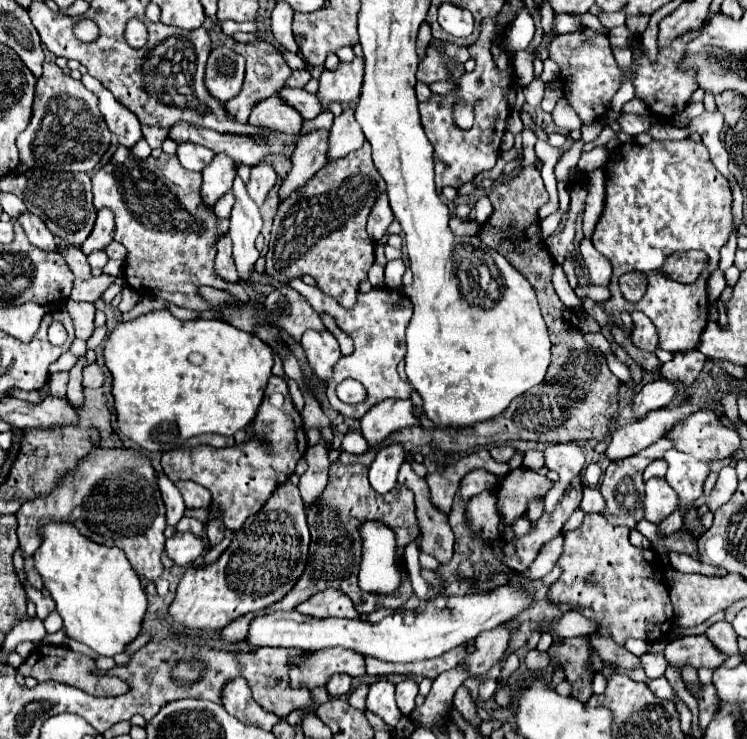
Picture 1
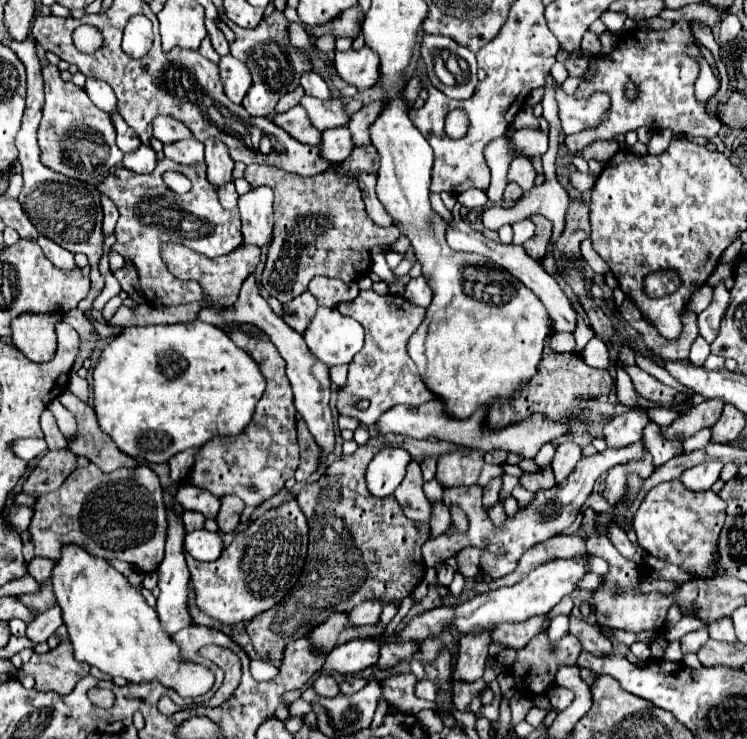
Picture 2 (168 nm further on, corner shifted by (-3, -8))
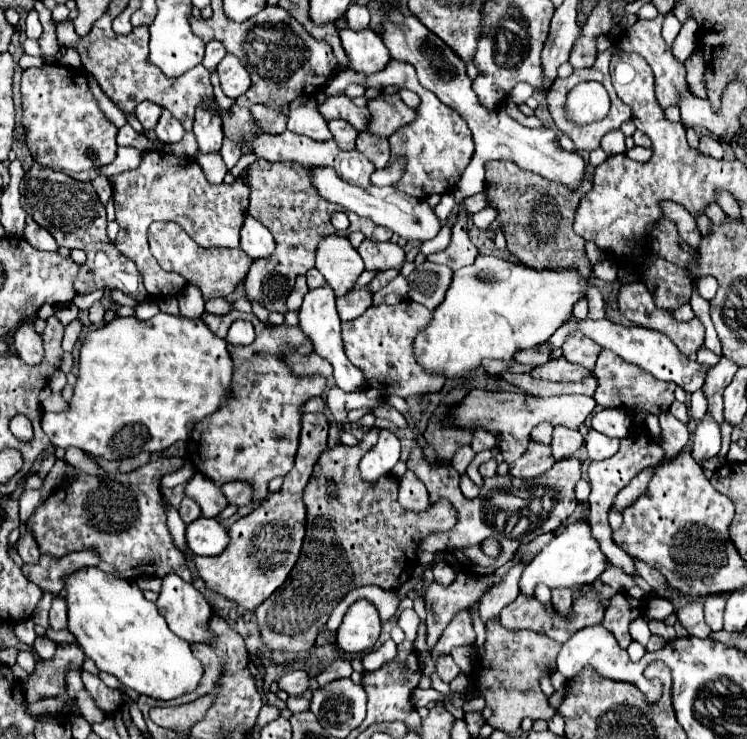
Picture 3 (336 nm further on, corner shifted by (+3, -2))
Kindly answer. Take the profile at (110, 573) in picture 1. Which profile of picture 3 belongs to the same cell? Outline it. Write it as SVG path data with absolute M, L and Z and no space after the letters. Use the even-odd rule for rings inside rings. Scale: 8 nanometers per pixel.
M89 567L69 575L65 587L69 631L99 671L115 675L127 689L139 695L161 701L177 699L199 685L203 677L201 661L193 657L189 643L171 633L157 605L143 597L137 583Z

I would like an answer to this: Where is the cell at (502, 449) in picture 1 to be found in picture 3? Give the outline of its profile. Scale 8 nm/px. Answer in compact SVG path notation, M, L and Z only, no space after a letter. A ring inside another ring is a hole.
M477 427L475 435L473 435L473 441L471 441L471 449L475 453L479 453L479 451L493 449L493 447L495 447L495 437L489 431L485 431L485 427Z

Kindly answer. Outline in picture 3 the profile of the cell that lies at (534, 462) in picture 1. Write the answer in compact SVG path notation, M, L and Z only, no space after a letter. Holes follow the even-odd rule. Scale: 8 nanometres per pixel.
M541 423L537 425L533 431L531 431L531 437L539 443L545 443L549 445L551 443L551 431L553 431L553 425L551 423Z

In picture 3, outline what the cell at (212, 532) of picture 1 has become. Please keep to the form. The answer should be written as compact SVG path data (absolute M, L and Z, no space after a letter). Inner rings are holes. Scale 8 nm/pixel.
M235 479L235 481L225 483L221 489L223 489L223 493L225 493L225 497L227 497L229 503L235 503L239 507L251 503L251 487L249 487L247 481Z

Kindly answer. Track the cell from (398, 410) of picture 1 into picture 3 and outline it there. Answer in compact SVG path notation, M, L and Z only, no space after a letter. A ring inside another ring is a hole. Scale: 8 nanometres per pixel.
M473 389L449 415L449 423L457 427L483 425L493 435L501 437L501 455L507 463L513 463L525 453L529 443L529 433L535 425L549 421L551 425L565 425L569 429L579 429L579 425L595 411L595 399L585 395L555 395L555 397L531 397L515 391L483 391Z

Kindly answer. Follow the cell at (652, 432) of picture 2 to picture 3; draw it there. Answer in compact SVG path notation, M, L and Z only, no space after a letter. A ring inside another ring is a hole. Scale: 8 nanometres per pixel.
M661 415L661 429L663 429L663 449L665 457L671 459L677 453L681 453L689 441L689 431L685 425L675 421L671 415Z

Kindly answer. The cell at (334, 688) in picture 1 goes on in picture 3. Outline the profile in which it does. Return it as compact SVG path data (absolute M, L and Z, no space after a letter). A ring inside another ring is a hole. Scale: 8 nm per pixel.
M289 671L283 677L277 679L277 685L281 691L285 691L287 695L303 695L309 687L311 677L305 671Z

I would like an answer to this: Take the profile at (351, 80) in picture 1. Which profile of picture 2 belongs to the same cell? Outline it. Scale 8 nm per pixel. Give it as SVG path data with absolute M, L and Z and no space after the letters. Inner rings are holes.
M363 47L361 51L349 49L347 53L335 51L335 69L337 75L347 83L365 91L379 81L379 57Z

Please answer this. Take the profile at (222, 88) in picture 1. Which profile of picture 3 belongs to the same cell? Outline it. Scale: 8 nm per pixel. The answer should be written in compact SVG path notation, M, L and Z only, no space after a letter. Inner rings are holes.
M227 53L217 67L217 73L219 73L223 93L231 99L237 99L239 95L243 95L251 85L247 69L241 65L241 61L235 55Z

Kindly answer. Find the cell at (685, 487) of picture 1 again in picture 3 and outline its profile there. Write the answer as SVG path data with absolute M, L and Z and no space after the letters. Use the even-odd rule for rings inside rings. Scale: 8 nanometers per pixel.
M705 413L705 417L699 421L699 425L695 429L691 453L697 461L703 461L703 459L711 459L713 455L717 455L719 449L721 449L719 423L713 423L713 419L709 419L709 415Z

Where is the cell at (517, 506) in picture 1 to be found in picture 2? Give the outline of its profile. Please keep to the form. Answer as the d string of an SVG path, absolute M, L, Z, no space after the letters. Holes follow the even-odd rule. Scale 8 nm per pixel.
M547 465L547 467L541 469L541 473L535 473L535 475L529 475L529 473L527 473L527 475L523 475L523 477L519 479L519 485L525 487L525 489L529 489L529 491L533 491L533 493L543 491L543 489L551 489L551 485L555 485L553 471L551 471L551 467Z

